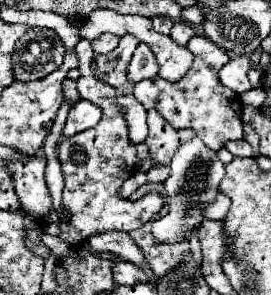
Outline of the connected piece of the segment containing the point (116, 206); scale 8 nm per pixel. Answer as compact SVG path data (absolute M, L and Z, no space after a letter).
M81 40L75 46L75 52L79 56L79 72L81 72L81 78L76 81L80 98L91 100L93 104L101 106L103 116L97 126L93 126L91 130L79 132L71 138L65 138L59 146L59 162L65 176L63 208L65 208L65 214L69 216L69 224L61 220L57 236L69 246L79 246L81 242L85 242L89 236L97 232L137 230L149 220L153 220L155 214L159 214L165 204L163 196L157 192L150 192L137 202L119 198L117 194L119 186L135 170L135 146L129 142L125 118L115 104L115 88L111 88L105 82L99 82L91 72L91 60L95 56L91 50L91 42Z

